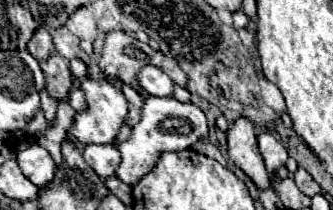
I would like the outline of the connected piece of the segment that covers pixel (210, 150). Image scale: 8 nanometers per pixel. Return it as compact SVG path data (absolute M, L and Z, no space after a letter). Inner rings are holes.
M196 142L194 146L192 146L196 152L202 152L202 154L206 154L206 156L210 156L210 158L214 158L214 160L218 160L222 166L228 166L228 160L220 154L220 150L214 146L214 144L210 144L210 142Z

